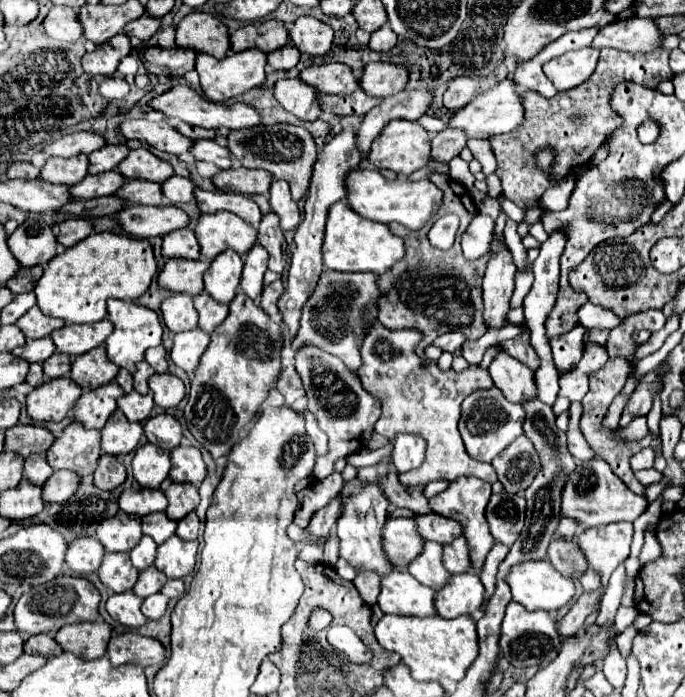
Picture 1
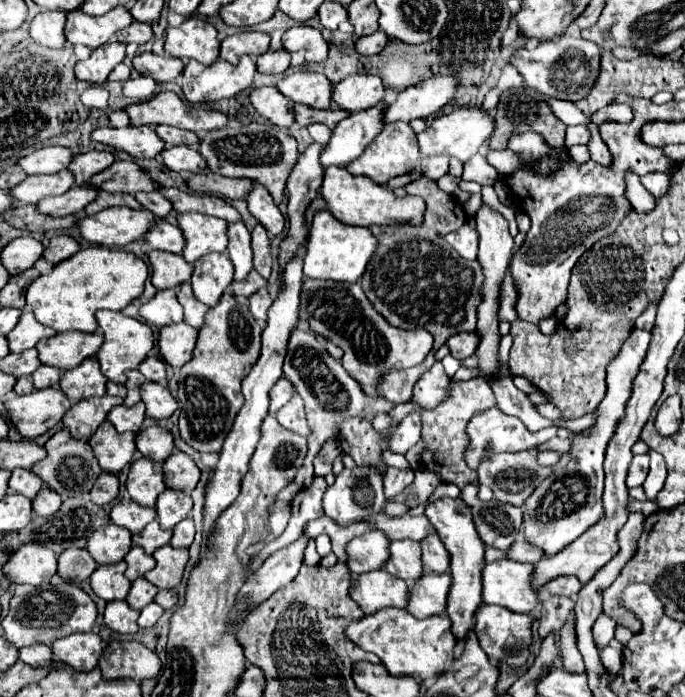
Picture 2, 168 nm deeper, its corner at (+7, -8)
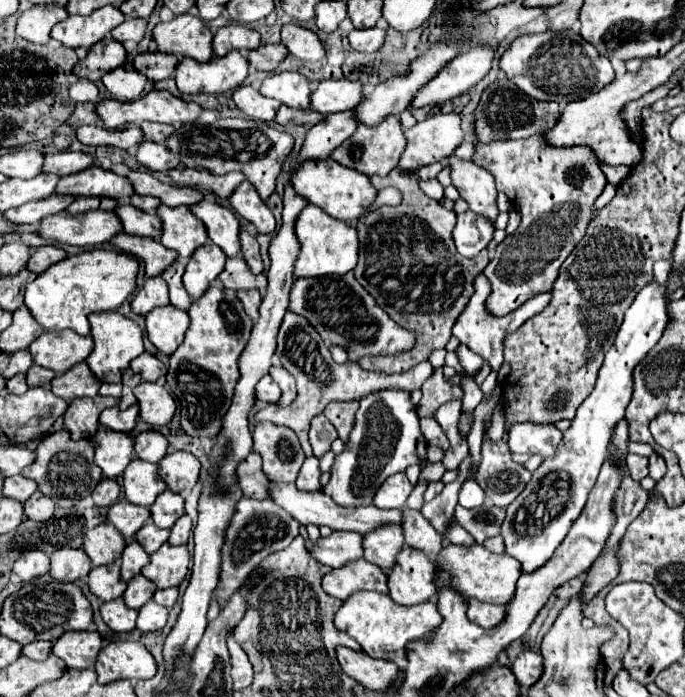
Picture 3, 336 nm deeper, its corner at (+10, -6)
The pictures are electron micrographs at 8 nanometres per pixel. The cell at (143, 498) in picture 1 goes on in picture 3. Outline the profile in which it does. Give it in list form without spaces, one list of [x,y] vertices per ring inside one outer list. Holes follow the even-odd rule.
[[[118,501],[108,509],[108,523],[112,523],[124,539],[130,539],[150,517],[150,511],[146,507],[132,505],[128,501]]]

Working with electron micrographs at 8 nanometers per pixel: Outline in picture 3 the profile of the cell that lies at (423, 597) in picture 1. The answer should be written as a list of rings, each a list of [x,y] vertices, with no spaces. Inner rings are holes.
[[[356,559],[348,561],[348,565],[342,565],[340,569],[332,569],[330,573],[324,575],[322,587],[328,595],[338,597],[338,599],[348,599],[354,591],[378,591],[378,593],[388,593],[386,585],[386,575],[382,569],[376,565]]]

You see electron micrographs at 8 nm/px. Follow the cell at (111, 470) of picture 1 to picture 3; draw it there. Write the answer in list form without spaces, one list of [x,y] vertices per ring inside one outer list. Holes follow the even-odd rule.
[[[102,477],[100,485],[96,485],[96,489],[92,491],[92,499],[94,499],[96,507],[110,507],[110,505],[116,503],[118,493],[120,493],[118,483],[114,479]]]

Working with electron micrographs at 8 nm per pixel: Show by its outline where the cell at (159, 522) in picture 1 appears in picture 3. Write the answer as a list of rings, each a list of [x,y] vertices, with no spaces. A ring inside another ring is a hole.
[[[148,521],[148,523],[136,533],[136,541],[144,547],[144,551],[146,551],[148,555],[152,555],[152,553],[156,553],[156,549],[160,549],[162,543],[168,541],[168,535],[170,535],[168,529],[158,529],[152,521]]]

